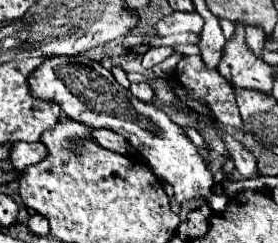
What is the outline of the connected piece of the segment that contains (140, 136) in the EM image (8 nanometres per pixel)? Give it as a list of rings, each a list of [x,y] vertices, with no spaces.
[[[53,56],[31,76],[29,80],[33,96],[43,100],[55,100],[61,104],[63,112],[87,124],[89,128],[107,128],[131,142],[133,148],[141,152],[149,168],[175,190],[177,202],[203,198],[213,212],[221,212],[227,206],[227,196],[217,196],[213,192],[213,174],[205,156],[195,148],[195,144],[185,136],[183,128],[177,126],[163,110],[151,102],[141,102],[133,98],[129,90],[121,88],[113,74],[105,70],[99,62],[93,62],[93,68],[73,62],[69,56]]]

